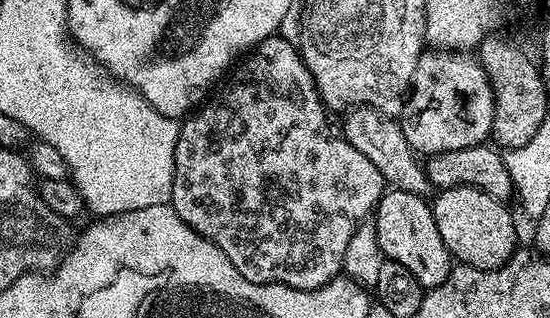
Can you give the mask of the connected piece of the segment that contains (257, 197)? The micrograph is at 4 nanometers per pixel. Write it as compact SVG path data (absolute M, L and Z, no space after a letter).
M289 39L277 40L260 41L257 48L232 70L228 80L200 108L188 114L180 122L179 143L175 143L175 171L173 172L171 204L173 210L185 223L196 233L203 235L211 243L215 243L219 251L223 251L223 255L227 255L227 259L235 263L235 271L239 271L243 279L260 285L290 285L296 289L322 289L327 282L332 281L342 272L347 243L351 243L351 235L355 235L358 225L368 218L365 216L368 213L370 216L376 210L377 204L381 202L381 196L387 192L387 186L379 167L364 160L361 153L355 151L355 147L351 147L351 143L346 141L344 136L328 137L325 133L317 133L317 125L323 124L327 116L327 110L322 105L320 97L317 96L317 84L313 81L313 76L309 74L309 69L302 61L294 42Z

